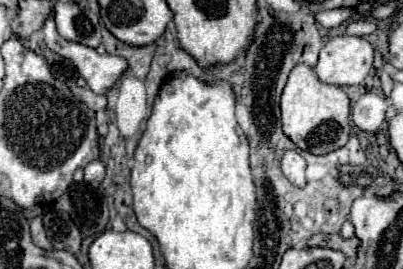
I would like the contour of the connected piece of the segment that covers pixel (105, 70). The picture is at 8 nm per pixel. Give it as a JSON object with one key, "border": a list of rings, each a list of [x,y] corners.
{"border":[[[52,17],[46,19],[42,31],[44,31],[44,41],[48,49],[58,53],[60,57],[70,59],[76,65],[80,77],[86,79],[88,87],[94,93],[104,95],[114,85],[114,81],[126,71],[126,59],[114,57],[114,55],[100,55],[92,47],[64,39],[58,33]]]}

